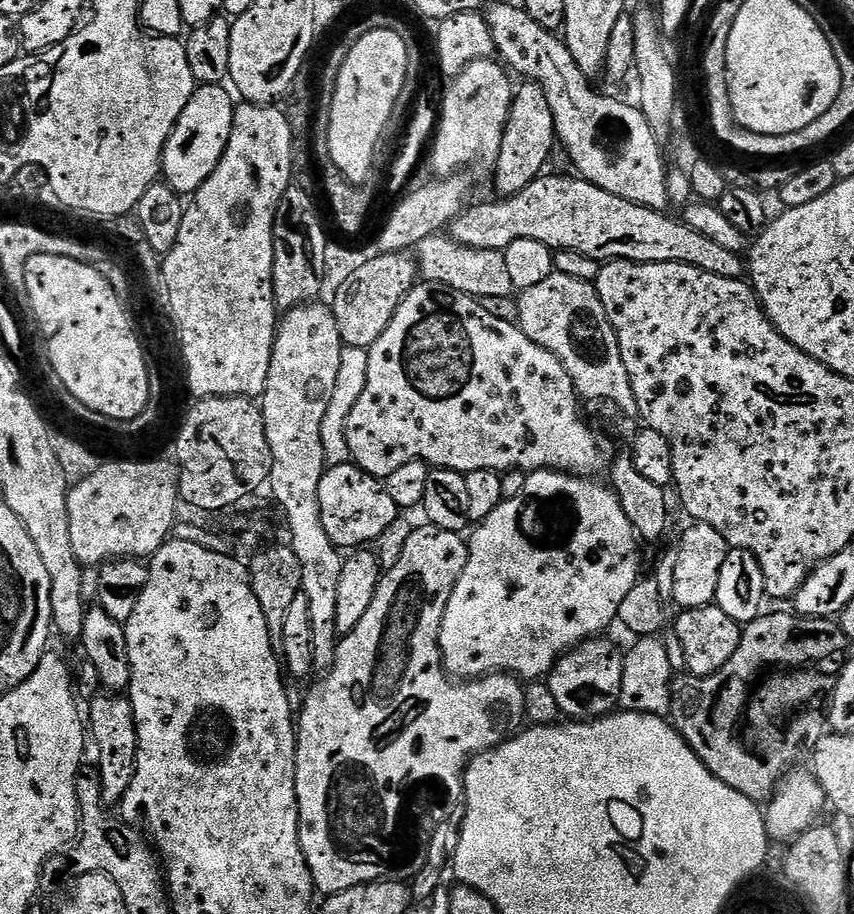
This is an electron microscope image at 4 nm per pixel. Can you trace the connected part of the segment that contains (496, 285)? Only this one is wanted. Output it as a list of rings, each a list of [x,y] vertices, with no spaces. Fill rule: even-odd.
[[[441,232],[420,241],[414,248],[414,256],[419,275],[434,286],[464,293],[479,300],[486,297],[508,297],[515,293],[513,276],[502,250],[478,250],[462,246],[451,235]]]

